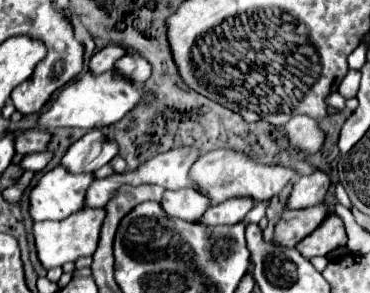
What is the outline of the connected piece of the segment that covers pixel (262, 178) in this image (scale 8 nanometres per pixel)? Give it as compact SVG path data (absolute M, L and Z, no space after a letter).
M218 148L218 150L206 152L192 166L190 176L200 186L200 192L210 200L210 204L220 204L228 198L240 198L240 196L250 196L256 202L270 200L298 174L296 174L296 170L280 166L280 164L260 164L260 162L256 162L256 158L252 158L246 152Z

